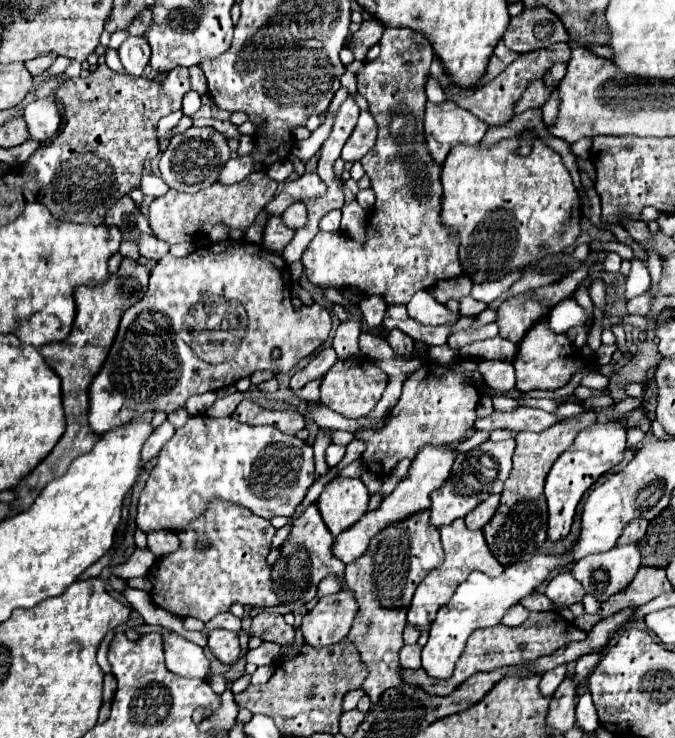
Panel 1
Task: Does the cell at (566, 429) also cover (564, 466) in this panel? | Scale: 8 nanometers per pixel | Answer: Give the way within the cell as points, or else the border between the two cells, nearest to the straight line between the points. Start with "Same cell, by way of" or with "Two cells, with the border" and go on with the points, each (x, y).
Two cells, with the border (547, 539), (548, 509), (544, 490), (548, 472), (554, 465), (554, 462), (572, 446), (576, 436), (583, 429), (595, 424), (598, 420)

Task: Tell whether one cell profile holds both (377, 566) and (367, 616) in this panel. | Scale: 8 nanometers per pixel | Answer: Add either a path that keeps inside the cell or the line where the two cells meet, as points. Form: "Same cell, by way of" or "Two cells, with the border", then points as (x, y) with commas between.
Same cell, by way of (375, 592)

